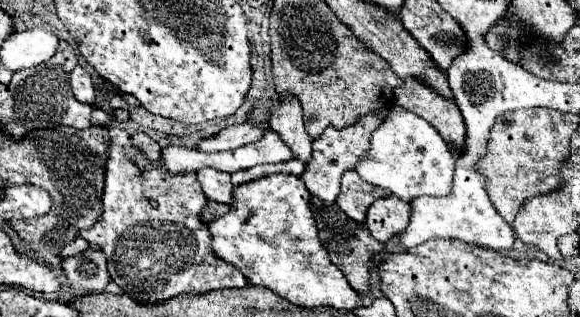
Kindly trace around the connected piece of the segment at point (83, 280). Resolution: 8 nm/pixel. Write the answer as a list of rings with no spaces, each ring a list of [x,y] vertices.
[[[89,249],[83,255],[67,257],[63,259],[61,267],[65,271],[67,285],[81,295],[101,293],[111,283],[103,251]]]

